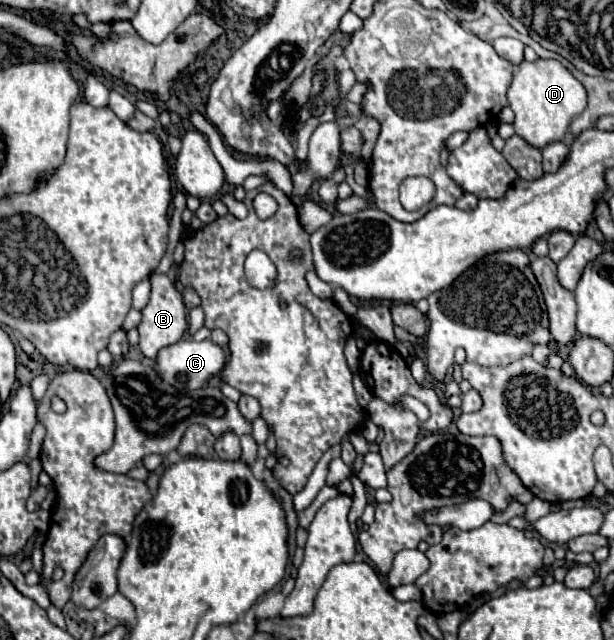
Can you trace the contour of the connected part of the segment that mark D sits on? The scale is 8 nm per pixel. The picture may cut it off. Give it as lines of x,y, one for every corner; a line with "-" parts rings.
538,59
536,63
522,61
508,89
508,103
516,113
516,135
528,145
544,149
554,141
562,141
570,121
586,109
586,89
556,59

